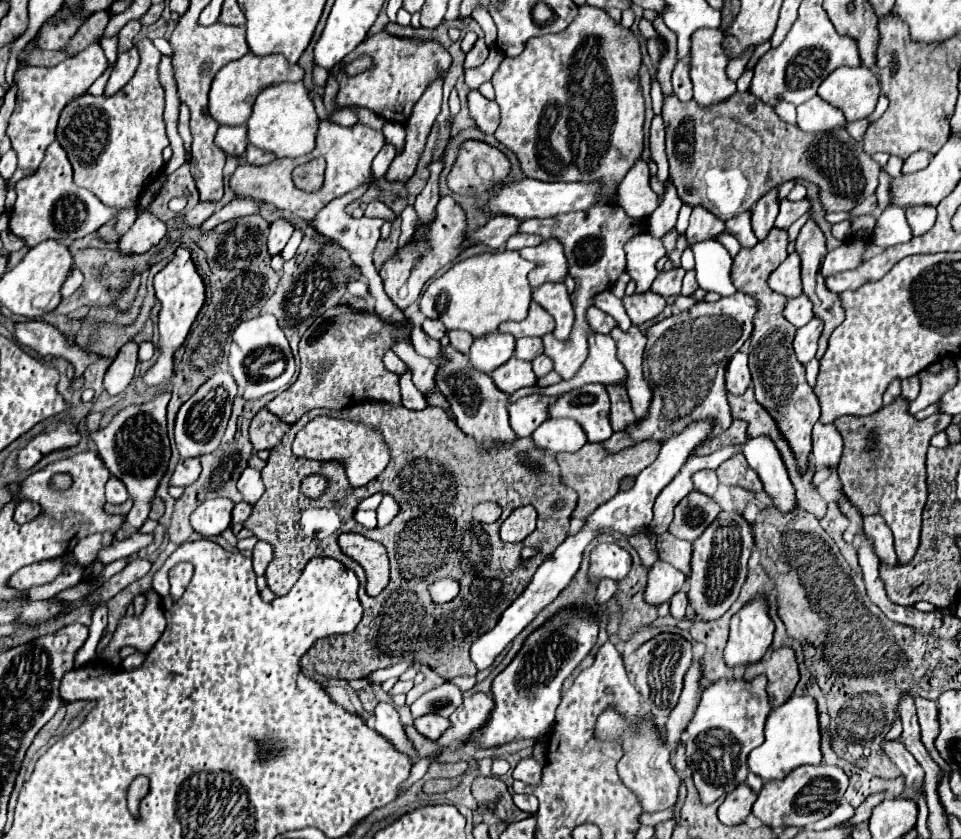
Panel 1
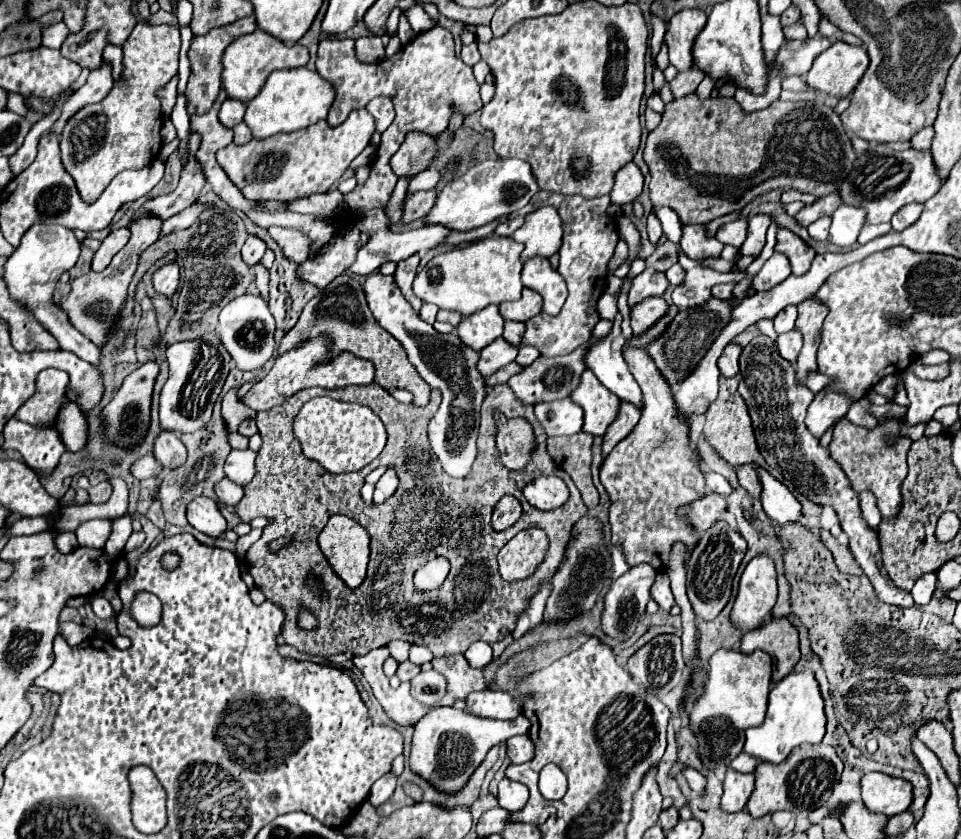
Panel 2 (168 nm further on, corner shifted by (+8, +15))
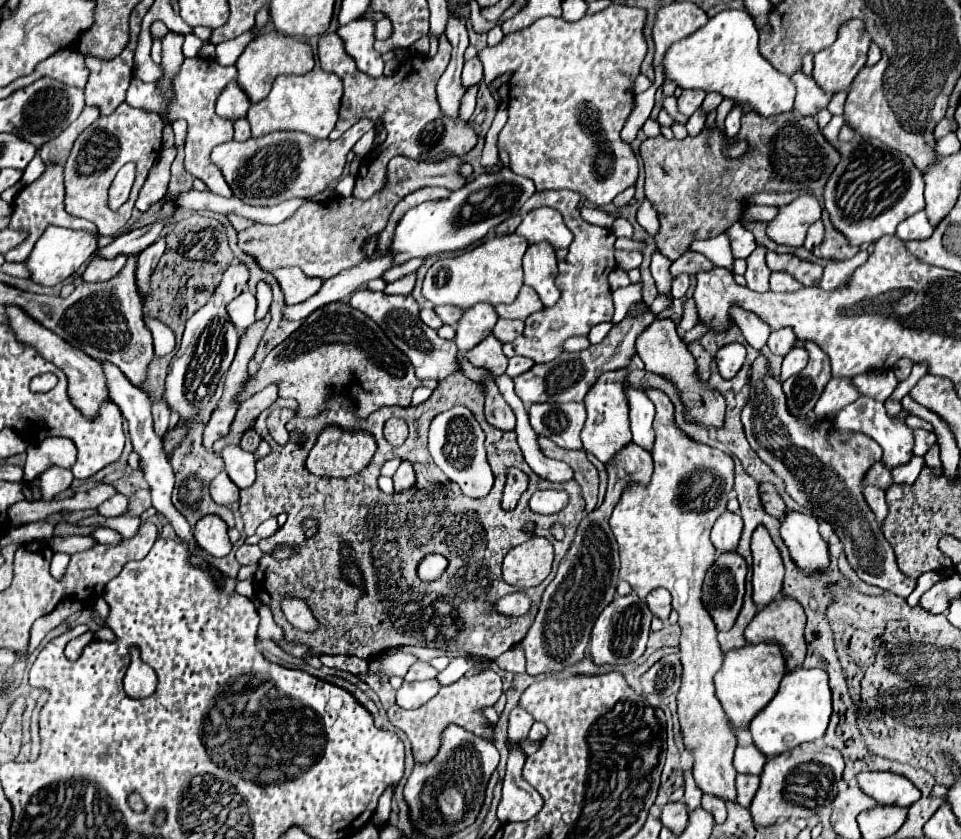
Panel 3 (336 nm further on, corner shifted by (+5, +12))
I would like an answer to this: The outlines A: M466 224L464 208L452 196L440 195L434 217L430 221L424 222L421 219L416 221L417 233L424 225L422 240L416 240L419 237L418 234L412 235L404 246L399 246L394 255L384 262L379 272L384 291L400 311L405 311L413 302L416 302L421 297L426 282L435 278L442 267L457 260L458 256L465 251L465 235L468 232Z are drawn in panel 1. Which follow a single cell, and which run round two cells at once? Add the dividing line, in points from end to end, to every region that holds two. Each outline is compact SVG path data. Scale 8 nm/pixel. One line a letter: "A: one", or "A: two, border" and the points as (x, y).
A: one

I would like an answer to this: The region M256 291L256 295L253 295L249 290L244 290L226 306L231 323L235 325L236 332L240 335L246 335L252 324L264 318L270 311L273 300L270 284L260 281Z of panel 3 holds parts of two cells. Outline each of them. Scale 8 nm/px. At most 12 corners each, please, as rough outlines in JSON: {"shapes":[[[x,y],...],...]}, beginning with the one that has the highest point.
{"shapes":[[[257,284],[257,320],[270,311],[273,292],[270,284]],[[241,292],[226,309],[236,332],[246,331],[257,320],[257,298]]]}

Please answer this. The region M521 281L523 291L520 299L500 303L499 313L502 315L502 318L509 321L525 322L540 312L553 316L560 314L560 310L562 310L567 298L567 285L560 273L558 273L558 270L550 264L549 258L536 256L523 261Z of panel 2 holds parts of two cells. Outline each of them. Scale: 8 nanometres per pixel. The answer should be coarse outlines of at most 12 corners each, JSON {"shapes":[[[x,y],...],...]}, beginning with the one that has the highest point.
{"shapes":[[[547,257],[523,261],[523,288],[559,315],[567,285]],[[523,288],[520,299],[500,303],[509,321],[528,321],[542,312],[539,293]]]}

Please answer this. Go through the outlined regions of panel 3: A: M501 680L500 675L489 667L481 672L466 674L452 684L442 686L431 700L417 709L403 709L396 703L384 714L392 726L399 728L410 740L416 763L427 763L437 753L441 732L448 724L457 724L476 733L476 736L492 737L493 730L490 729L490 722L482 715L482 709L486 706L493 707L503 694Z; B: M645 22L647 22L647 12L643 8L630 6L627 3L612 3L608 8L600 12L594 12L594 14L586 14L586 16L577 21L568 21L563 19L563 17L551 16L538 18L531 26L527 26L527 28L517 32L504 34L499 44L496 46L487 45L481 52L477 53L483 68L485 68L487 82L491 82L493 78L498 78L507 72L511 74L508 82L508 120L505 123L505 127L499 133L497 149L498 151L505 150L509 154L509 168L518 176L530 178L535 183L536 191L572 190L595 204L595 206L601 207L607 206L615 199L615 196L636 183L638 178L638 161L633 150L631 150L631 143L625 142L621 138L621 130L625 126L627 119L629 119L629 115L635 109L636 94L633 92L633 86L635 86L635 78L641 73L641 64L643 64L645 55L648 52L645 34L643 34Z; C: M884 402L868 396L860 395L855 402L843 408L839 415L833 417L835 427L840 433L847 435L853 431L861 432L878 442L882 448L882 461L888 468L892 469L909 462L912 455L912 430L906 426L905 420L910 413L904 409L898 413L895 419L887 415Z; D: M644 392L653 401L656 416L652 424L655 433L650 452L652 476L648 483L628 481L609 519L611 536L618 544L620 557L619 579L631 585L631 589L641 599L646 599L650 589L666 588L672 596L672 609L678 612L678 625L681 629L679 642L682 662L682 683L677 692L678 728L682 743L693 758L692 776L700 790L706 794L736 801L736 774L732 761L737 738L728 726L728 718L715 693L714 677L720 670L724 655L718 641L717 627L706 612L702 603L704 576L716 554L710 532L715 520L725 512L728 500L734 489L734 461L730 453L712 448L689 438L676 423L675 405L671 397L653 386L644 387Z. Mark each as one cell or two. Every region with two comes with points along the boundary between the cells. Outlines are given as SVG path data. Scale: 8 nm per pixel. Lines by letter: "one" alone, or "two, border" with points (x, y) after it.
A: one
B: one
C: one
D: one

